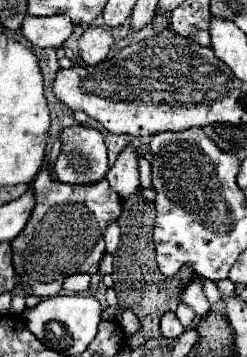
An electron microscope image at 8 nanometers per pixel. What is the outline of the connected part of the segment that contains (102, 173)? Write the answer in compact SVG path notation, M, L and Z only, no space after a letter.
M72 125L60 133L60 141L62 141L62 149L54 165L54 175L58 181L70 183L70 185L90 185L106 177L110 165L106 155L106 143L98 129L90 125Z

